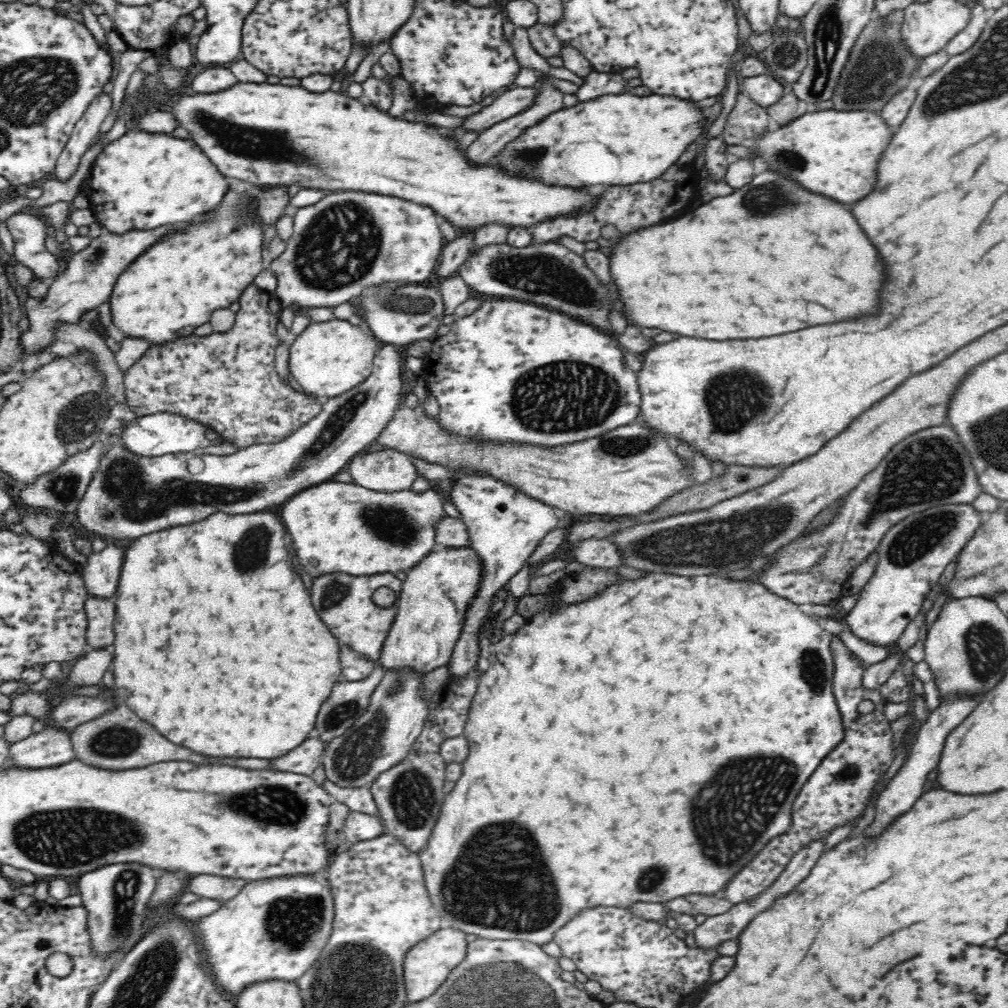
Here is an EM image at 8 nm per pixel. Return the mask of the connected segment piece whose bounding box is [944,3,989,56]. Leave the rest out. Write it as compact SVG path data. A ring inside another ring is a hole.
M982 3L974 6L972 16L968 20L968 24L964 26L964 30L955 34L945 46L945 51L950 56L956 56L966 52L975 42L985 29L989 10L984 8Z

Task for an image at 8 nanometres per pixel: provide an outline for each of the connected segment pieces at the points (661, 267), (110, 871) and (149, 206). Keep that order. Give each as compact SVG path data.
M766 170L757 174L750 184L736 189L730 196L714 198L712 202L702 204L694 214L682 216L680 220L650 226L644 230L638 230L632 236L626 236L622 244L612 248L610 258L610 272L614 282L620 288L620 300L626 306L628 322L638 324L644 328L660 328L666 332L678 332L682 336L702 336L706 340L744 340L744 338L764 338L764 336L776 336L786 332L796 332L802 328L818 326L818 324L834 324L838 320L852 320L860 316L876 316L880 306L880 288L884 284L884 264L878 256L878 250L868 240L868 236L858 228L858 222L854 220L852 212L822 194L814 194L810 190L804 190L798 182L784 178L776 170Z
M140 863L106 864L79 875L78 890L82 896L82 905L88 911L87 926L96 952L102 954L112 950L125 950L127 953L142 938L142 914L155 885L156 874L153 868Z
M128 130L124 136L109 142L102 150L90 172L90 182L84 190L89 198L89 208L96 215L105 232L124 236L132 230L154 230L170 222L194 220L196 216L220 204L228 182L206 154L190 140L180 140L164 132Z

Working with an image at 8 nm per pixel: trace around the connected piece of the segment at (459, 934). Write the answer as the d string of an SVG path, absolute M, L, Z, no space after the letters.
M448 927L440 929L430 938L418 942L410 952L406 954L403 964L404 982L406 982L406 1000L415 1003L428 998L446 980L450 970L458 966L466 956L465 933L458 929Z

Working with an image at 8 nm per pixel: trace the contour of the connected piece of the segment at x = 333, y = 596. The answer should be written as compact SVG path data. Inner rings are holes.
M386 573L360 578L314 578L312 602L324 624L342 644L348 644L354 652L378 662L398 612L402 586L398 577Z

